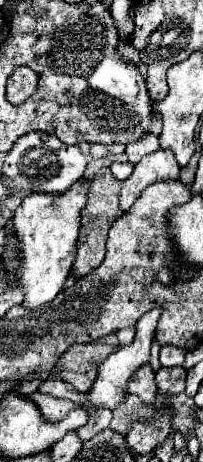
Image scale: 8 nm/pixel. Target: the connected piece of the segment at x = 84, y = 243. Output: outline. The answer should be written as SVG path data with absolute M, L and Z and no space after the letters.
M101 169L95 179L91 181L91 189L89 189L89 201L83 209L83 217L81 217L81 237L79 237L79 251L77 251L77 259L73 265L73 273L75 277L83 277L87 273L91 273L93 269L97 269L97 265L103 261L105 257L105 241L107 241L107 233L109 227L115 219L121 217L119 213L119 189L121 189L121 181L113 177L111 169Z

